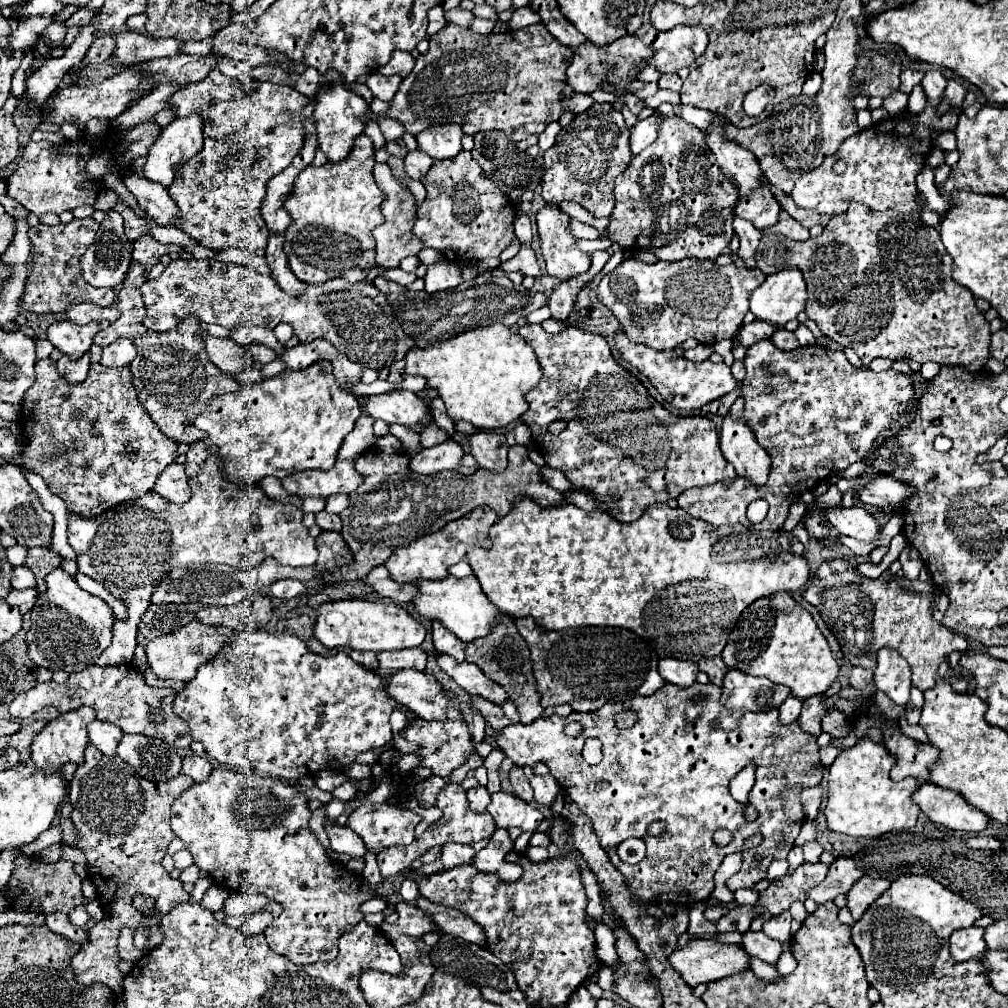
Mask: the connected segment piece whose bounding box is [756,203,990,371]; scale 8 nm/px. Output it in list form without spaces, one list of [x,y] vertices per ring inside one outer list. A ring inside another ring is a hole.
[[[852,203],[846,213],[834,215],[828,221],[820,237],[810,237],[804,243],[778,233],[764,235],[756,253],[758,269],[766,275],[784,267],[800,269],[808,285],[808,319],[812,319],[828,339],[854,349],[864,365],[870,365],[876,357],[886,357],[912,359],[918,363],[936,361],[940,365],[962,365],[970,371],[978,371],[990,357],[988,321],[974,305],[976,299],[970,289],[952,281],[952,259],[940,241],[940,233],[928,227],[920,213],[922,209],[910,213],[870,213],[866,205]]]

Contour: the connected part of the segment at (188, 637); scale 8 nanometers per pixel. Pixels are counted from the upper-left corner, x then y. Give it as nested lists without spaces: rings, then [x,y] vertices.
[[[192,621],[174,633],[152,639],[146,645],[146,657],[152,671],[160,679],[174,679],[174,681],[186,683],[196,675],[198,667],[206,663],[206,659],[212,659],[230,641],[230,637],[232,637],[232,629],[228,627],[212,627],[200,621]]]

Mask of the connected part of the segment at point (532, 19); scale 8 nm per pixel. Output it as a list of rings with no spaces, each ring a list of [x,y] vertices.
[[[522,7],[522,9],[516,9],[510,17],[510,21],[506,23],[510,29],[520,29],[520,27],[526,27],[530,23],[538,23],[540,17],[530,9],[530,7]]]

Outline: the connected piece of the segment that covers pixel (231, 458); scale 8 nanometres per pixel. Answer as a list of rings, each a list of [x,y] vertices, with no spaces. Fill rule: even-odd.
[[[318,361],[308,369],[286,369],[284,373],[262,383],[246,383],[238,393],[212,397],[208,409],[194,419],[194,427],[208,433],[212,443],[218,447],[224,457],[224,473],[230,481],[244,479],[248,483],[258,483],[268,475],[284,479],[306,469],[332,469],[342,441],[354,429],[354,421],[358,417],[360,403],[356,395],[340,389],[332,373],[332,363]]]

